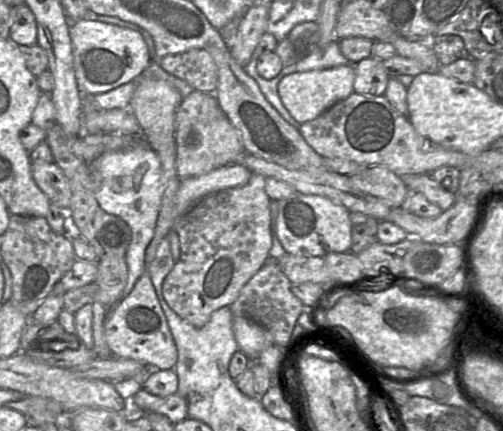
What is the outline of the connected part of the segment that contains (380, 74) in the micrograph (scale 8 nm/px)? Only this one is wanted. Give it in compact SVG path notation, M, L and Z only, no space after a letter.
M369 57L355 64L353 89L362 95L384 95L390 77L386 73L382 60Z

